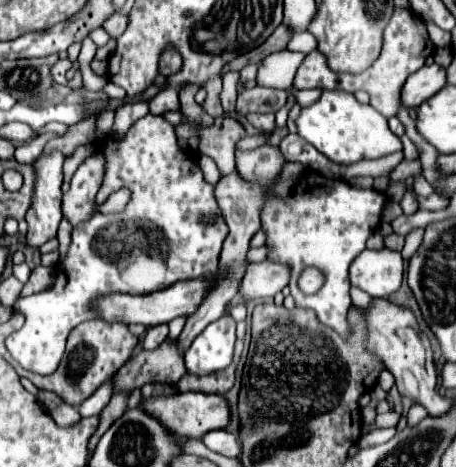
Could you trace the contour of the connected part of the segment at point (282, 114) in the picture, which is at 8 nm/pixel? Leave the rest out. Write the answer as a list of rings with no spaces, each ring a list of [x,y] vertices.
[[[290,94],[287,103],[279,110],[279,113],[275,115],[275,127],[277,127],[277,129],[281,129],[281,127],[287,125],[288,113],[293,104],[296,104],[296,100],[295,97]]]

